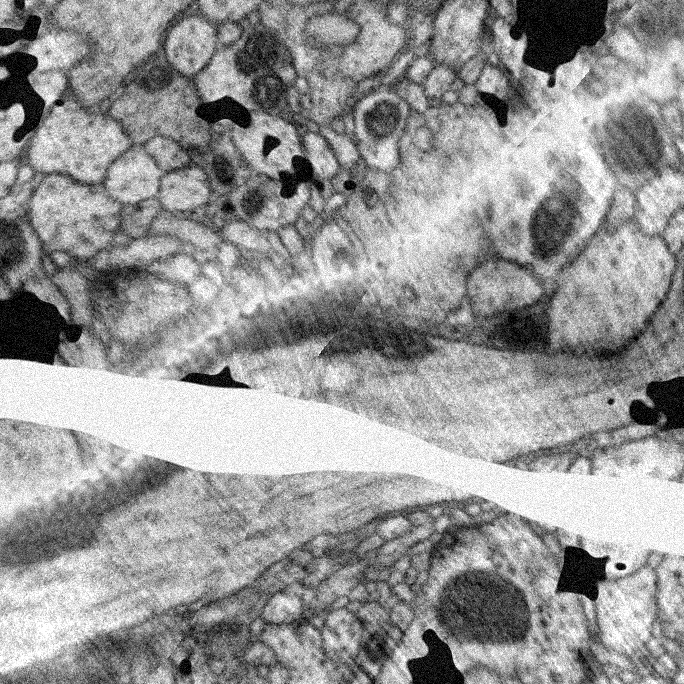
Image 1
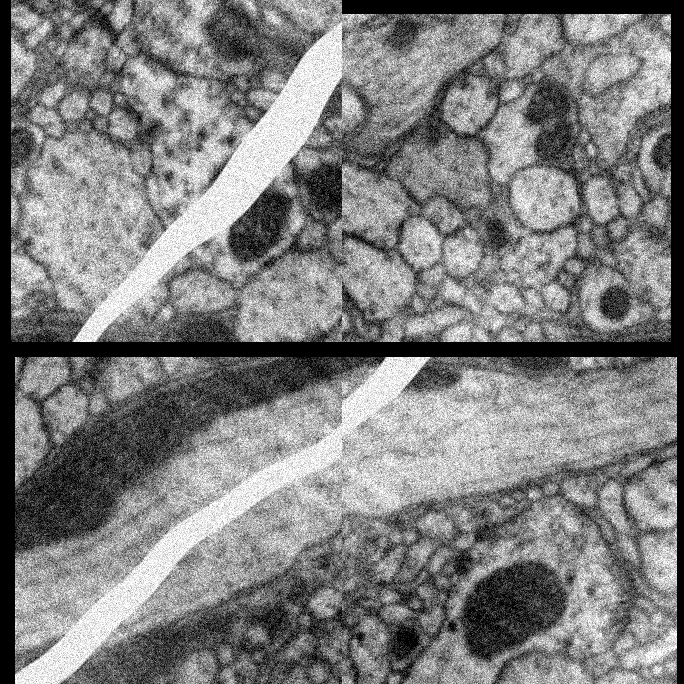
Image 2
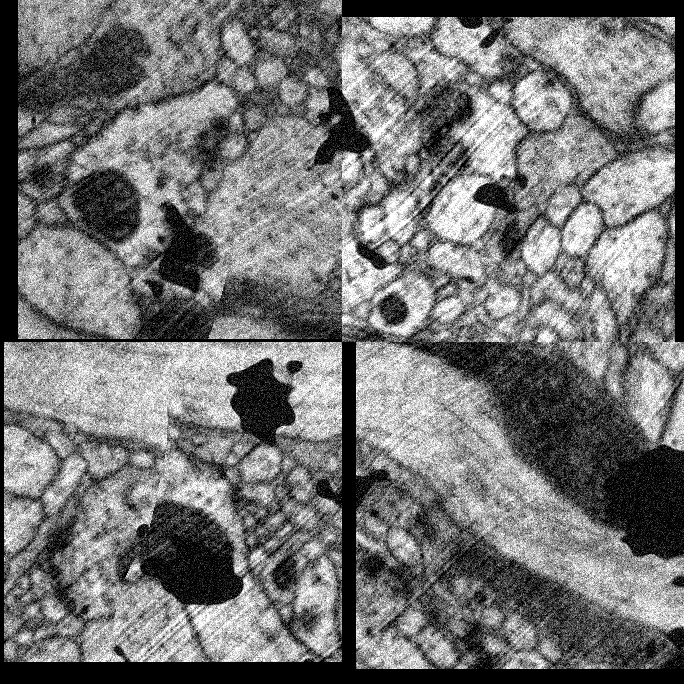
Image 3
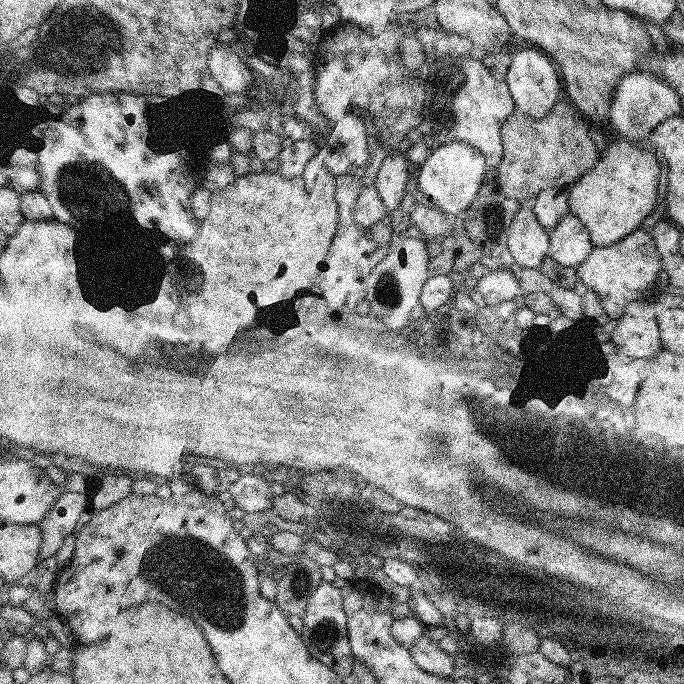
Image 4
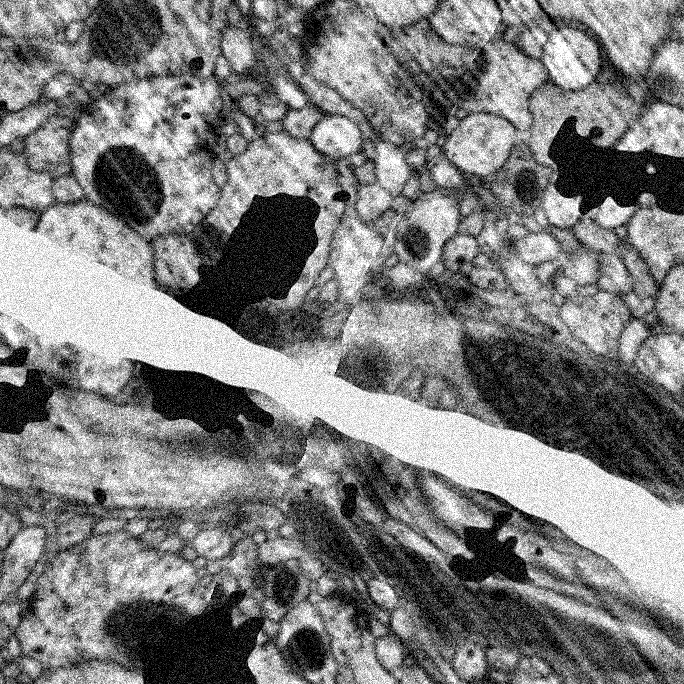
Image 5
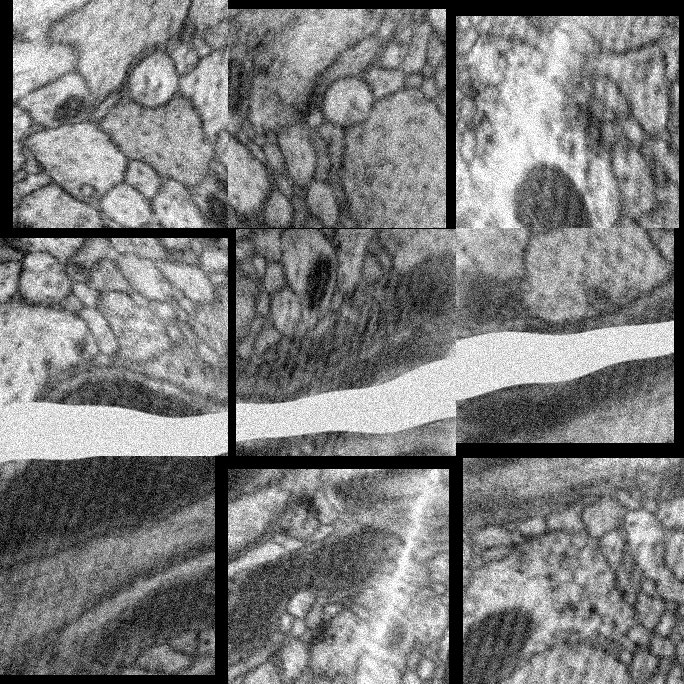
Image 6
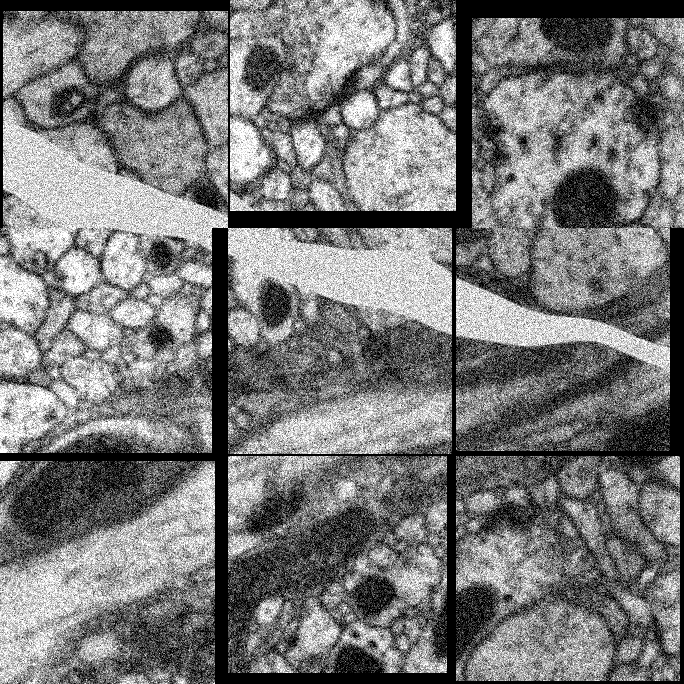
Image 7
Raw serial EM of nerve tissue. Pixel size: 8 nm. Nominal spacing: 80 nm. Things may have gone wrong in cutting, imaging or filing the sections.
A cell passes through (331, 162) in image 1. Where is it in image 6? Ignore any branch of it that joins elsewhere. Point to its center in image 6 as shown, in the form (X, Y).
(298, 158)

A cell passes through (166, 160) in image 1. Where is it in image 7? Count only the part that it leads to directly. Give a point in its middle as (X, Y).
(92, 234)

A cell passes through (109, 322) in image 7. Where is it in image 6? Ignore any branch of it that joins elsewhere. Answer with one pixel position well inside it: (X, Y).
(145, 278)

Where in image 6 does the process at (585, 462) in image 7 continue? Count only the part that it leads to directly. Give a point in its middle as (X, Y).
(600, 517)

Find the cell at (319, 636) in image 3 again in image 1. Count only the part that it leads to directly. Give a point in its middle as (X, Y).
(341, 634)

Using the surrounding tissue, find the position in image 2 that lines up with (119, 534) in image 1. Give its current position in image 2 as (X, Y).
(123, 508)

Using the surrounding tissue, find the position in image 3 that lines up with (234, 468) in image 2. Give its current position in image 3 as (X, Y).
(475, 423)

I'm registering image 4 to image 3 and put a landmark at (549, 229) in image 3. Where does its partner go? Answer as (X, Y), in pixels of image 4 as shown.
(534, 230)

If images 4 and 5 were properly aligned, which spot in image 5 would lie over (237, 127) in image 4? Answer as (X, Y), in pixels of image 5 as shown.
(242, 97)

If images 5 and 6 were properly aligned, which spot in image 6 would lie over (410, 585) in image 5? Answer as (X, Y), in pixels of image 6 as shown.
(274, 590)

